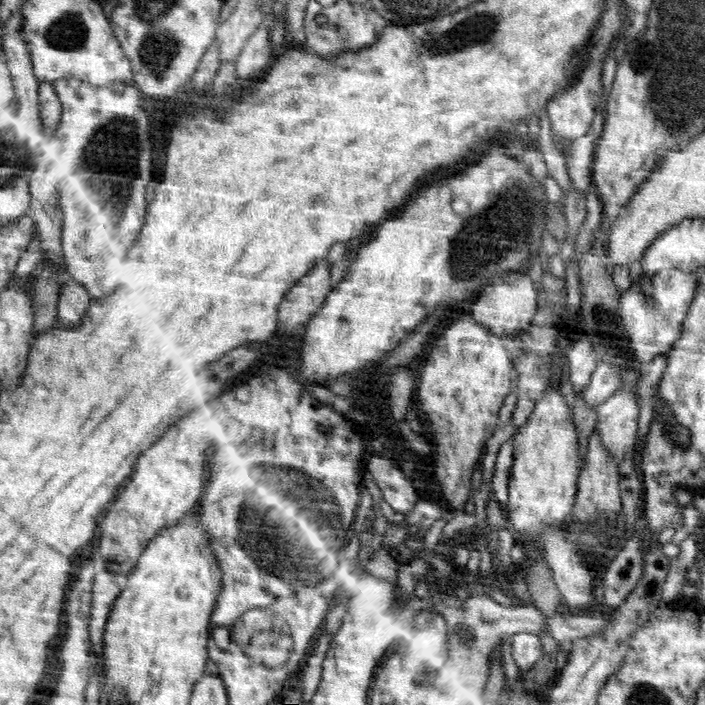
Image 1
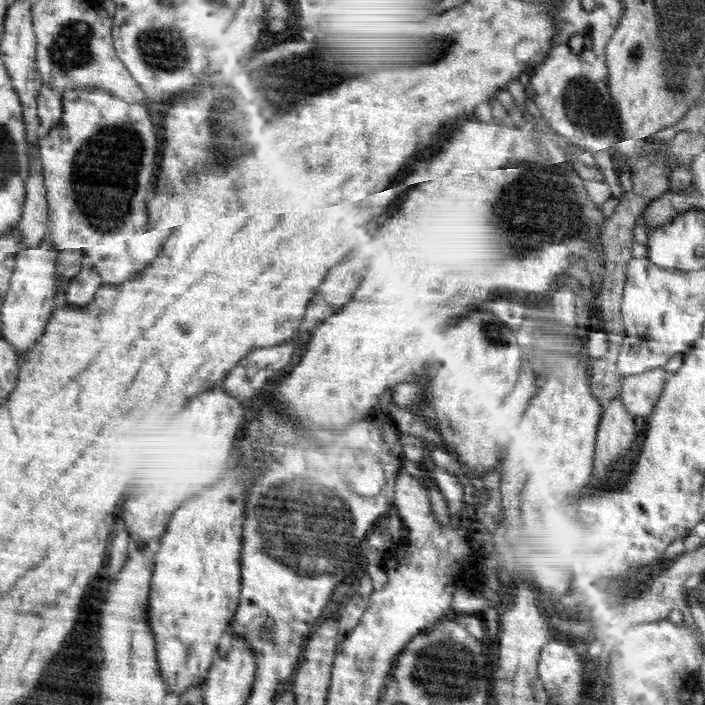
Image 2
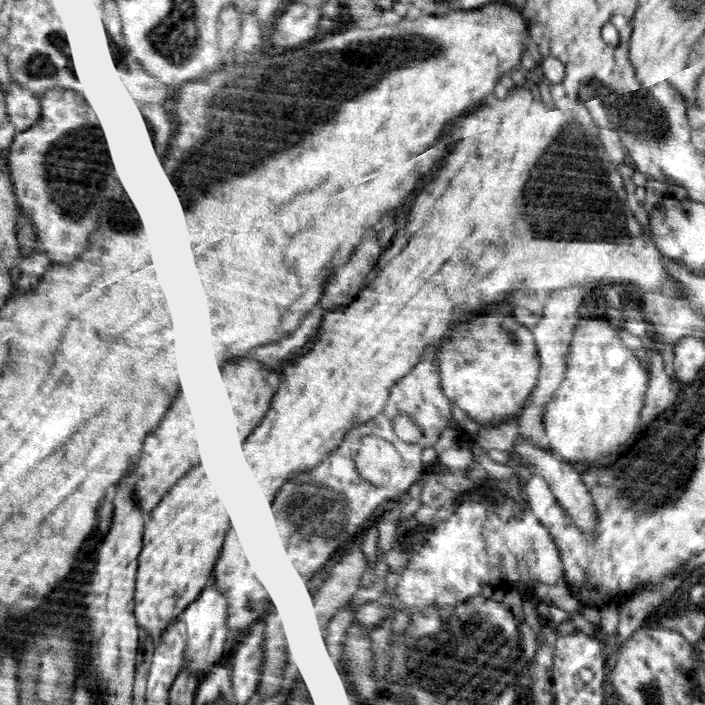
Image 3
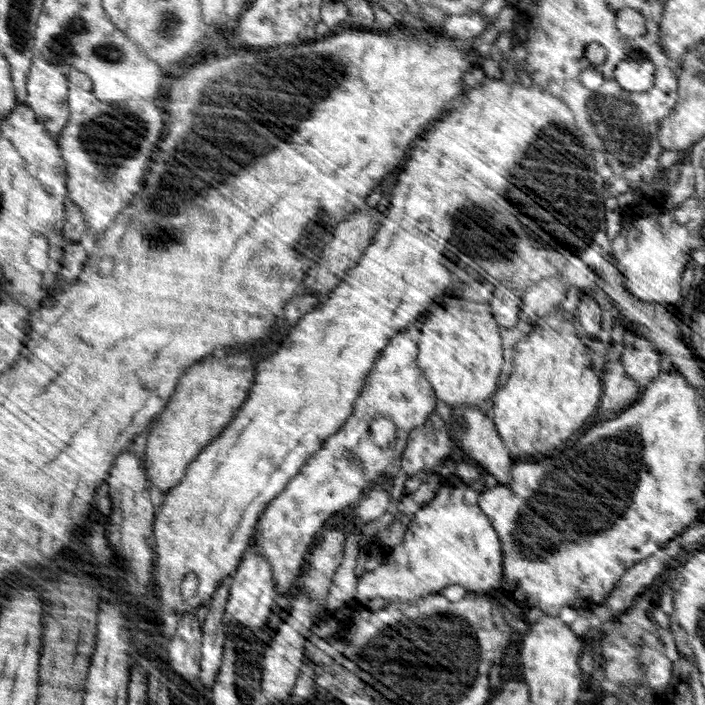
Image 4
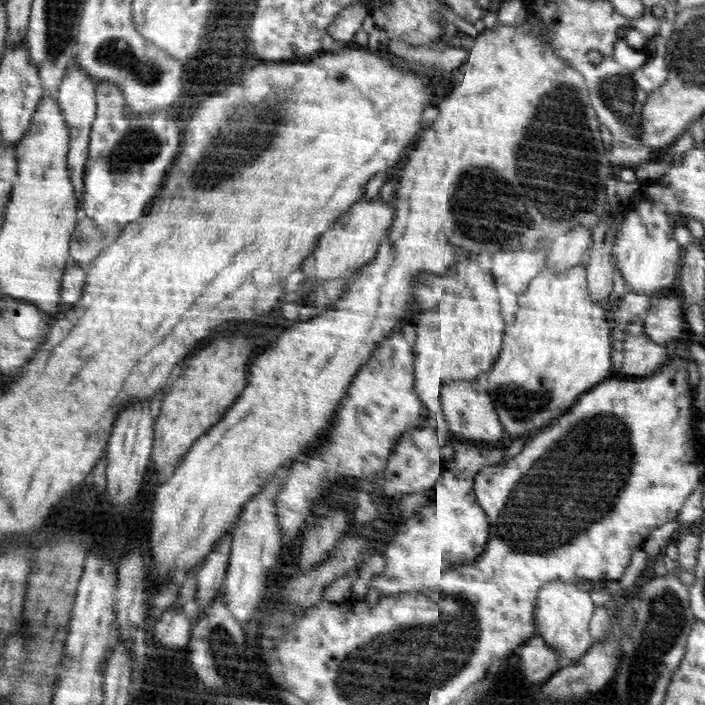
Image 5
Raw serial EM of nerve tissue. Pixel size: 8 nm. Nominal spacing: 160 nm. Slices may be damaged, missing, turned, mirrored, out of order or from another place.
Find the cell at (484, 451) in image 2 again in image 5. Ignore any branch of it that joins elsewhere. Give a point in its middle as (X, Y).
(462, 332)

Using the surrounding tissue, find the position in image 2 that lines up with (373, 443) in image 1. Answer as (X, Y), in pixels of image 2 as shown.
(395, 453)

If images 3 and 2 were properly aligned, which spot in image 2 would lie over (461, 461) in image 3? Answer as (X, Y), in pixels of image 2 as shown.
(446, 476)

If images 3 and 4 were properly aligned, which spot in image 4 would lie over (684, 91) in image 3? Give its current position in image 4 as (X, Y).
(669, 113)

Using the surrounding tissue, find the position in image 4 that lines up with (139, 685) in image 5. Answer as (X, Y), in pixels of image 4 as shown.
(164, 665)

